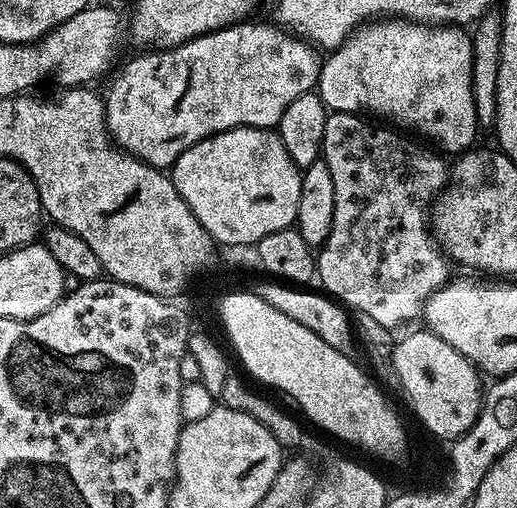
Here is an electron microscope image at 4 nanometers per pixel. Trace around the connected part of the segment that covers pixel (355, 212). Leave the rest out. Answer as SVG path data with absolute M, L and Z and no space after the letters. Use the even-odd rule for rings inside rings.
M338 112L328 113L325 120L325 136L323 137L323 152L321 161L329 168L329 176L333 176L333 224L329 228L329 236L317 250L317 282L320 282L322 289L330 297L338 300L344 307L352 311L360 310L368 316L373 316L374 320L388 328L403 326L406 322L418 319L423 313L423 306L429 298L437 293L442 286L446 286L452 277L452 267L449 259L439 248L438 242L433 237L433 231L429 225L429 215L431 207L436 198L447 189L449 185L449 162L442 153L404 136L402 133L388 128L383 124L376 124L366 117L358 114L340 114Z

